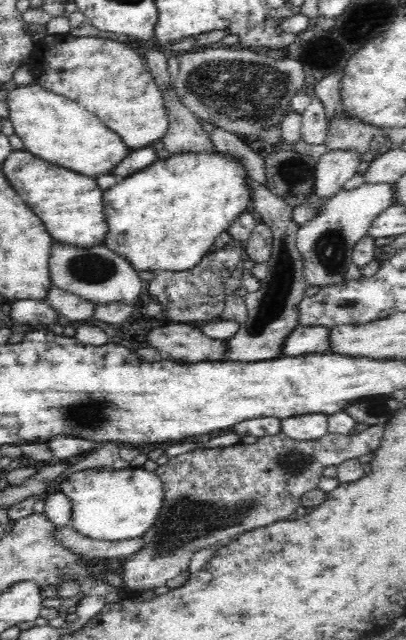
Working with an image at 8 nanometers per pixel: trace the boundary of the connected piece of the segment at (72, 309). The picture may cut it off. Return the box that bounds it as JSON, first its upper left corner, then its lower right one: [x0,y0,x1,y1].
[47,286,97,321]

